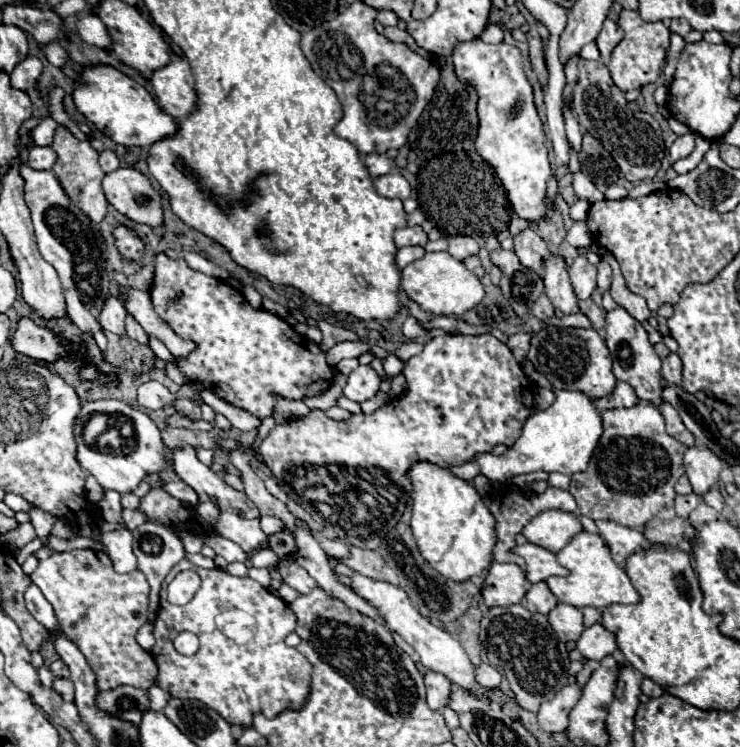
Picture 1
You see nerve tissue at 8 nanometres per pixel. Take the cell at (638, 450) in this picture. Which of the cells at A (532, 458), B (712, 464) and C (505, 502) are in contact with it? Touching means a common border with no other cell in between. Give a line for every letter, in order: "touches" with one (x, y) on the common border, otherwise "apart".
A: touches (596, 447)
B: touches (682, 461)
C: touches (574, 499)

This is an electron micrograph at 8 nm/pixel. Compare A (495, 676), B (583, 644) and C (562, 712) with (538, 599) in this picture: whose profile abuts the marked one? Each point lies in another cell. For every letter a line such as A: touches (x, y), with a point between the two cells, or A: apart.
A: apart
B: apart
C: apart

